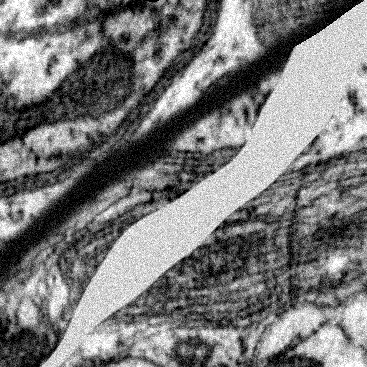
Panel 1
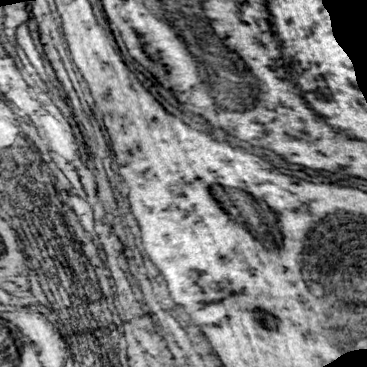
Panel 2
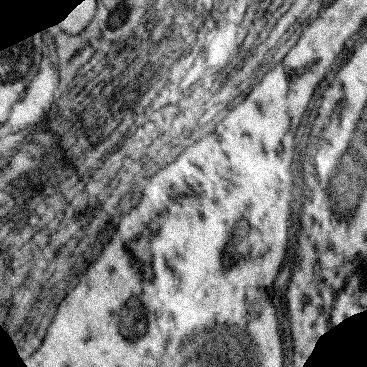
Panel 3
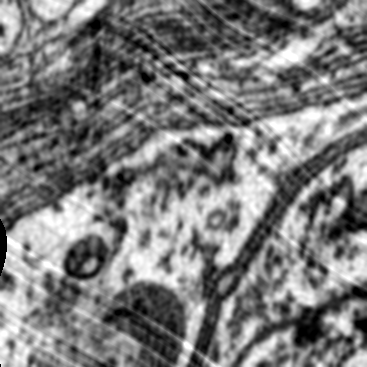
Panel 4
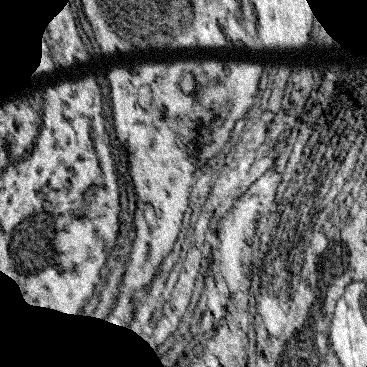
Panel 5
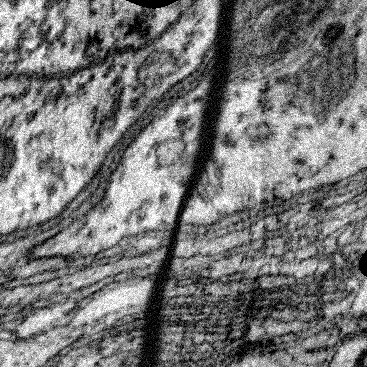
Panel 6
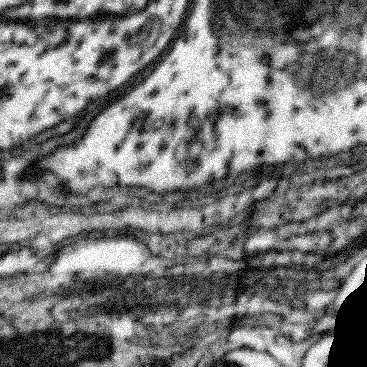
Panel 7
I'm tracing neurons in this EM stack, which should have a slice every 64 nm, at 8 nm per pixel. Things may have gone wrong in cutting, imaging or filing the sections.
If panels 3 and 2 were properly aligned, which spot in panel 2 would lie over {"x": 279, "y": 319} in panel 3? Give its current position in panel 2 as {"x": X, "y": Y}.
{"x": 327, "y": 182}

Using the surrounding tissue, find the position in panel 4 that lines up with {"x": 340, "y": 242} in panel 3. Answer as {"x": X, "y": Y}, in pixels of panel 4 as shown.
{"x": 292, "y": 283}

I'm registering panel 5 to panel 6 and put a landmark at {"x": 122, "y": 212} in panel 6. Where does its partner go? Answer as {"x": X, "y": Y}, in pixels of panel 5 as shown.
{"x": 162, "y": 174}

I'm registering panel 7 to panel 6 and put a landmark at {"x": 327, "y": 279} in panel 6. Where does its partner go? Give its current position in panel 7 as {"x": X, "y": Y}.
{"x": 327, "y": 256}

